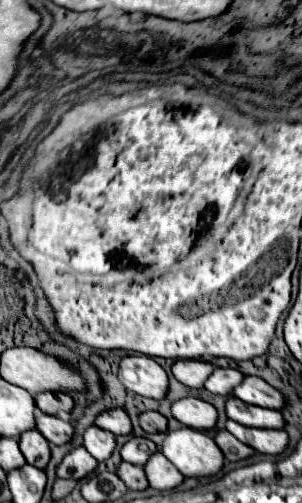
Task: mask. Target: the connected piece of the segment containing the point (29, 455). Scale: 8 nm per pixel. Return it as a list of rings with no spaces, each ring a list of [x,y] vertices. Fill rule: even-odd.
[[[35,430],[25,432],[19,440],[19,448],[31,466],[41,468],[41,470],[47,468],[51,450],[49,450],[49,442],[43,440],[43,436],[39,436],[39,432],[35,432]]]

